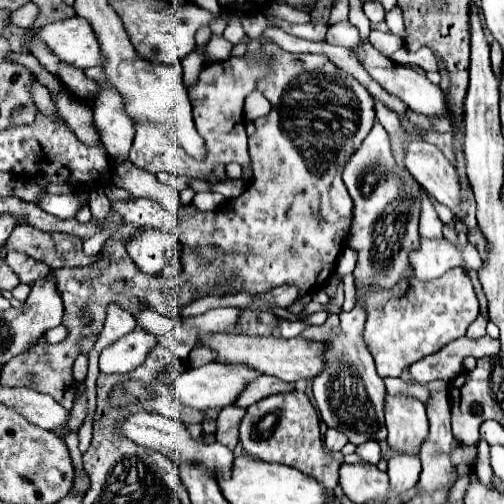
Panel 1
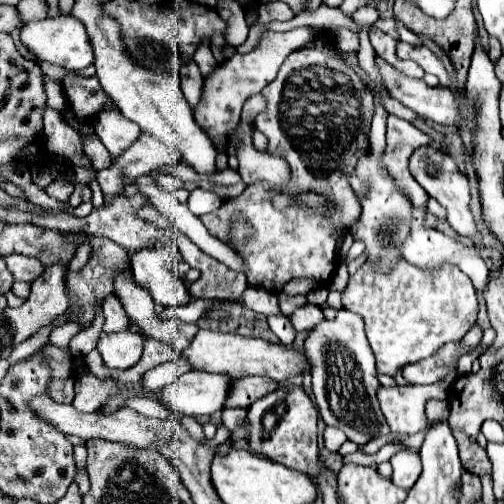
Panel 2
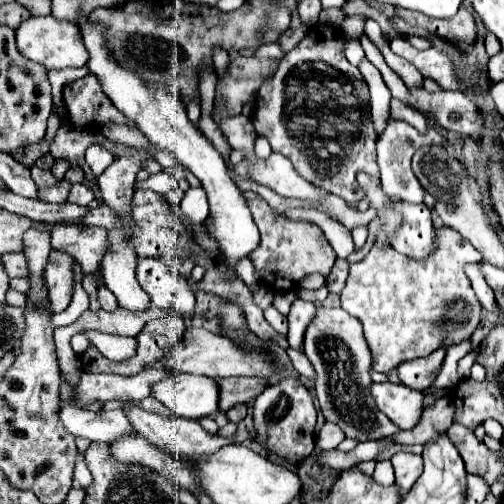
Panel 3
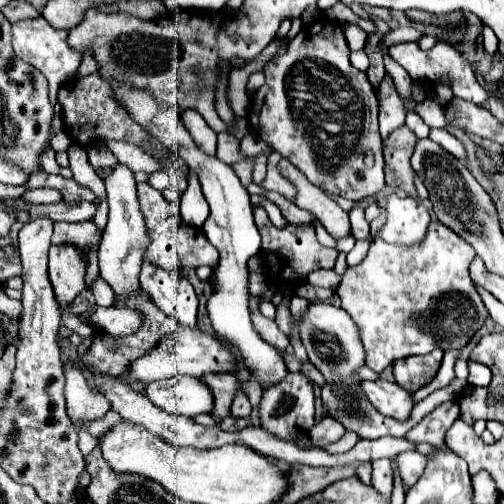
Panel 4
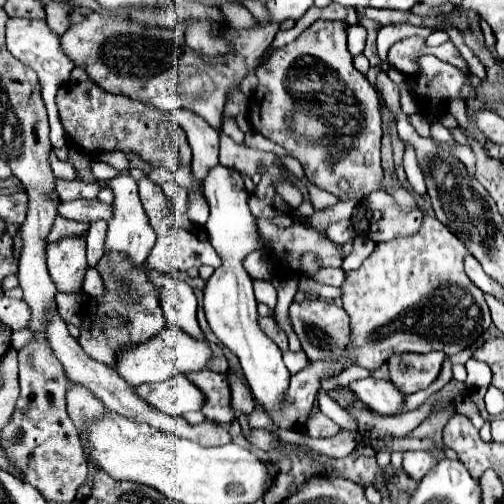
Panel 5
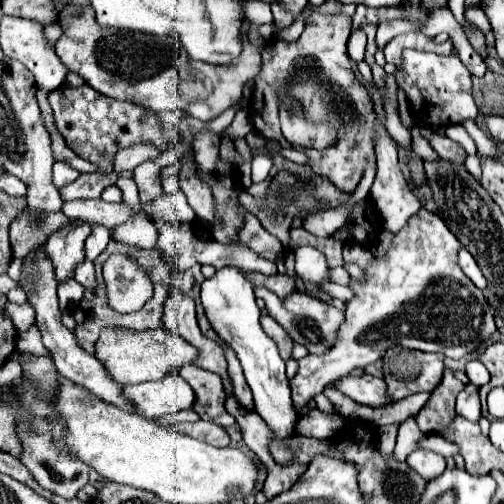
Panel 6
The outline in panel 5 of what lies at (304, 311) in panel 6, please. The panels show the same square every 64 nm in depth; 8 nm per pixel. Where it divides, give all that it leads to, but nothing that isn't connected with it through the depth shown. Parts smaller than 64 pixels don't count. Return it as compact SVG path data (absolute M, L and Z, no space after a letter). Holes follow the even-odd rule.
M254 280L254 296L258 302L264 302L268 308L276 308L276 290L266 280ZM304 298L302 302L292 302L290 304L290 324L308 356L308 360L336 360L340 356L344 356L346 352L346 344L348 344L348 314L344 312L344 308L338 308L336 304L330 304L326 300L318 300L318 298Z

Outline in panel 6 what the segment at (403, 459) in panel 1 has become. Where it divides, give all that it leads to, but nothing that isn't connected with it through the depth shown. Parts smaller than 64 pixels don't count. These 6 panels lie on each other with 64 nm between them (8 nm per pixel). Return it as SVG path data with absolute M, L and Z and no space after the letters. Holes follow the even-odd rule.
M416 450L412 452L406 462L410 464L410 468L414 468L420 476L424 476L424 480L434 480L436 476L440 476L446 470L446 458L438 452L432 450Z

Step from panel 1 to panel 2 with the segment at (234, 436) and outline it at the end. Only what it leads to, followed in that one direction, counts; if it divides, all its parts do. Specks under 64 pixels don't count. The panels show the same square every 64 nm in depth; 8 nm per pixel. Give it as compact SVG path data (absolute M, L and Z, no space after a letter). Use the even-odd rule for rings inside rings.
M226 408L222 412L222 424L226 428L230 428L230 430L238 428L244 422L244 418L246 418L246 410L244 408Z

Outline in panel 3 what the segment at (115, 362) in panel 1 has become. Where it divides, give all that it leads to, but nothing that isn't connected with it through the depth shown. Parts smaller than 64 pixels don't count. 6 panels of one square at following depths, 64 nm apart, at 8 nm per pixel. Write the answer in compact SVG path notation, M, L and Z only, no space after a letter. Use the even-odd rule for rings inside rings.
M86 330L84 336L96 348L100 348L100 352L110 360L126 360L126 358L136 354L136 340L134 338L102 334L102 332L96 332L96 330Z

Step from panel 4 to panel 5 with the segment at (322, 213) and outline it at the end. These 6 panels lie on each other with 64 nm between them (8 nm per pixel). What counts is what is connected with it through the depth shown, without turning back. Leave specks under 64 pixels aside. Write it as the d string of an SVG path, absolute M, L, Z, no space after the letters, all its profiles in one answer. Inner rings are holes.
M342 220L342 222L338 222L338 224L328 226L326 236L328 236L332 242L336 242L336 244L346 244L346 242L354 240L356 232L354 232L354 226L352 226L350 220Z

